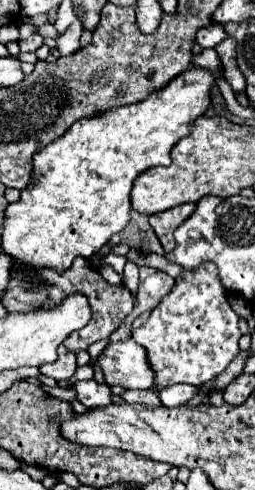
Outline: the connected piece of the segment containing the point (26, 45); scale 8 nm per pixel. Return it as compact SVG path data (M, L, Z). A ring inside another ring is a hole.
M34 32L28 38L20 40L20 52L36 52L42 44L44 44L44 38L38 32Z

